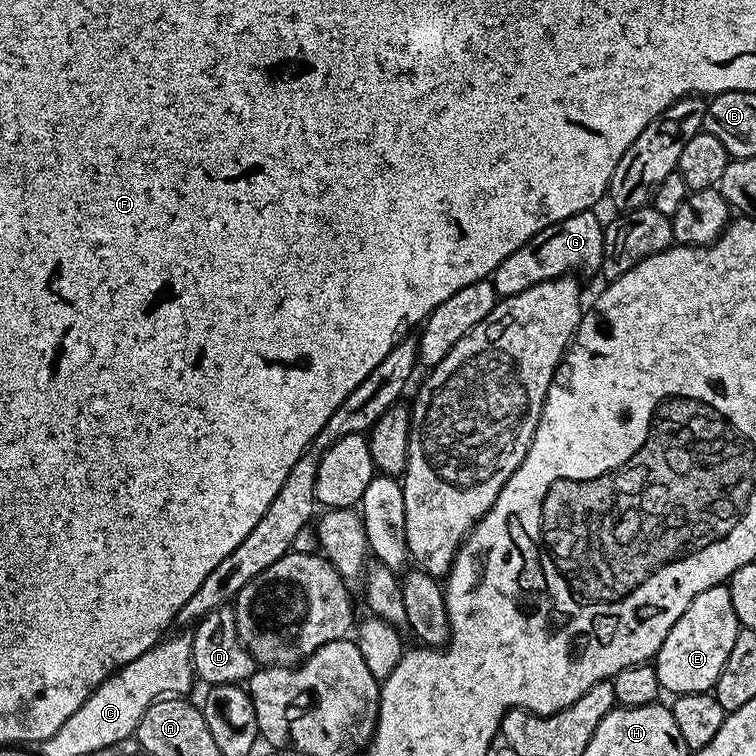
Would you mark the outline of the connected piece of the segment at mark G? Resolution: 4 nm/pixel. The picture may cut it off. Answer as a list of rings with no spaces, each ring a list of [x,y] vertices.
[[[589,210],[562,218],[562,222],[538,230],[538,234],[534,234],[530,242],[518,246],[510,258],[502,258],[490,277],[497,297],[522,294],[522,290],[530,290],[530,286],[575,273],[575,268],[580,272],[599,273],[604,253],[604,224],[596,214]]]

